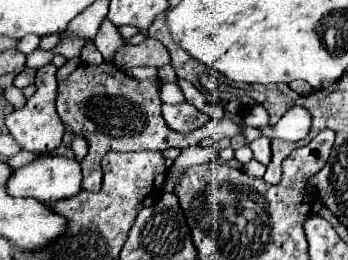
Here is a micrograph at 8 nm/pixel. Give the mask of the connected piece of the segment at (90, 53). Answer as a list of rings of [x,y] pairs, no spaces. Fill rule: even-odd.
[[[90,42],[90,44],[86,44],[84,46],[84,50],[82,50],[82,54],[80,54],[80,58],[84,60],[84,62],[88,62],[88,64],[102,64],[104,62],[104,58],[102,58],[102,54],[96,50],[96,46]]]

